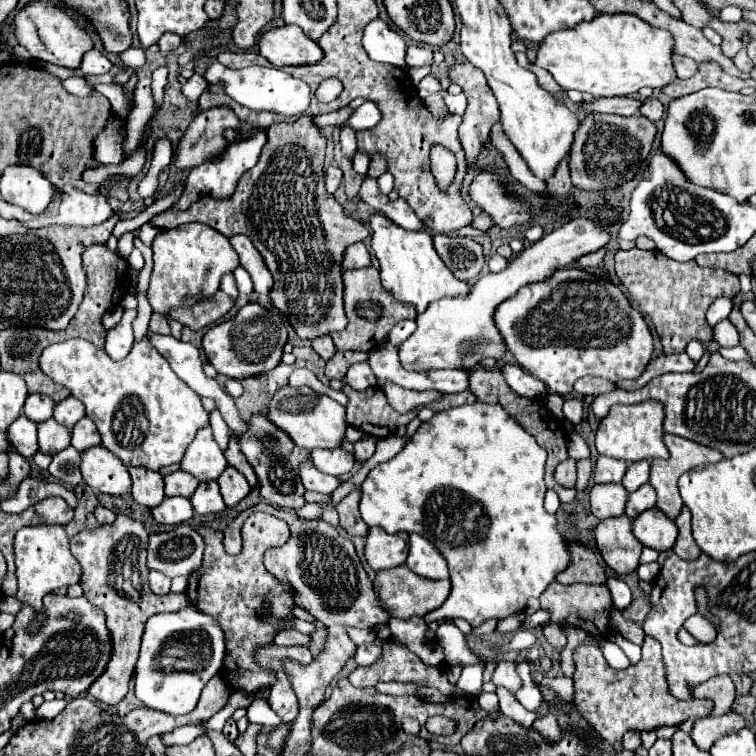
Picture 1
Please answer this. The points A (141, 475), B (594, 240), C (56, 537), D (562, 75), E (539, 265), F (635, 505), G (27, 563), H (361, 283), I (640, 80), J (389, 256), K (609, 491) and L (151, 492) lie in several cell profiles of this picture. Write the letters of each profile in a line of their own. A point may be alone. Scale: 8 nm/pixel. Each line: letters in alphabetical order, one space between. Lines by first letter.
A L
B E
C G
D I
F
H
J
K

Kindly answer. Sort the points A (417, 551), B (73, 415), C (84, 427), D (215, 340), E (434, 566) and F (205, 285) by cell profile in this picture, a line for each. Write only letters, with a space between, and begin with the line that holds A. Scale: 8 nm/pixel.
A E
B
C
D
F

